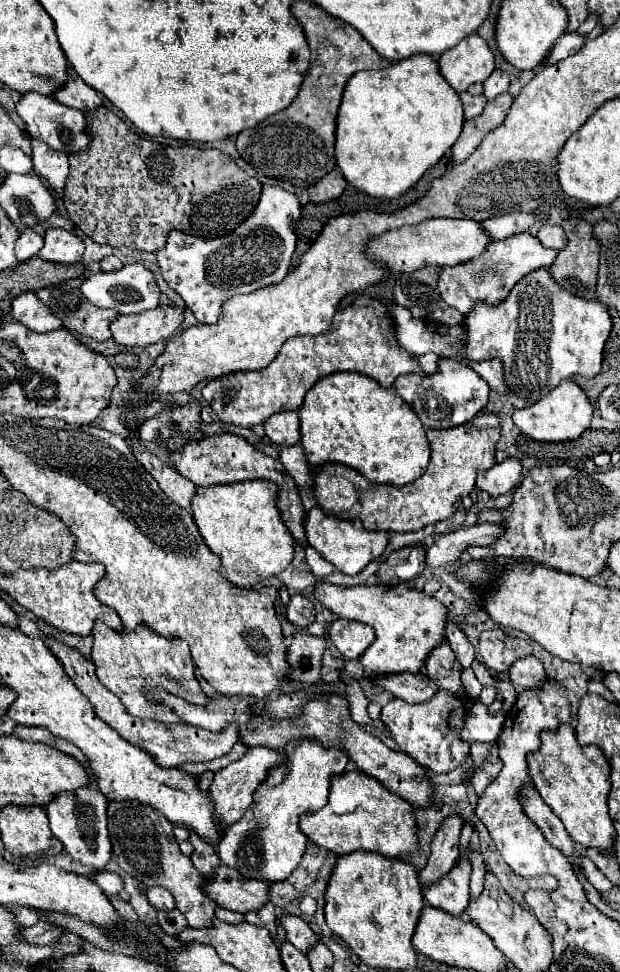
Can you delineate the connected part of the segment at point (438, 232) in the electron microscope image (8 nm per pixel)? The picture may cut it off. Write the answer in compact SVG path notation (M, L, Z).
M436 217L422 221L420 225L406 225L396 231L386 231L380 237L370 241L370 257L386 263L390 273L412 273L416 269L436 265L436 267L454 267L466 261L472 261L486 253L490 245L490 237L486 237L486 229L482 229L480 221L474 219L446 219Z

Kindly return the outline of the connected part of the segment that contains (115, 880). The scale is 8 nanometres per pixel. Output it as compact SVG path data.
M102 871L102 873L94 873L94 881L98 883L98 887L106 893L106 895L116 895L120 893L120 889L124 887L124 881L118 873L114 871Z

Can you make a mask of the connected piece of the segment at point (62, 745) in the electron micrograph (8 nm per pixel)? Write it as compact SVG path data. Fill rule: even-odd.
M18 725L12 735L16 735L16 737L22 739L22 741L42 741L42 743L48 743L48 745L52 745L52 747L56 747L56 749L68 753L68 755L72 755L74 759L78 759L78 761L88 769L88 759L86 759L78 749L74 749L72 743L62 741L60 737L50 735L50 733L48 733L46 729L42 729L42 727L24 727L24 725Z

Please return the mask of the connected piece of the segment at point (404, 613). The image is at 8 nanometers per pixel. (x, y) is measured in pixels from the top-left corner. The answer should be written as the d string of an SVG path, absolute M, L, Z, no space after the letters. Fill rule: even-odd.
M318 581L314 595L318 603L328 609L332 615L342 619L354 619L370 625L376 631L376 641L360 657L366 677L372 673L400 673L410 671L418 673L424 665L428 653L440 645L444 637L444 625L448 621L446 607L434 597L414 589L410 583L398 585L354 585L342 589L340 585L330 585Z

